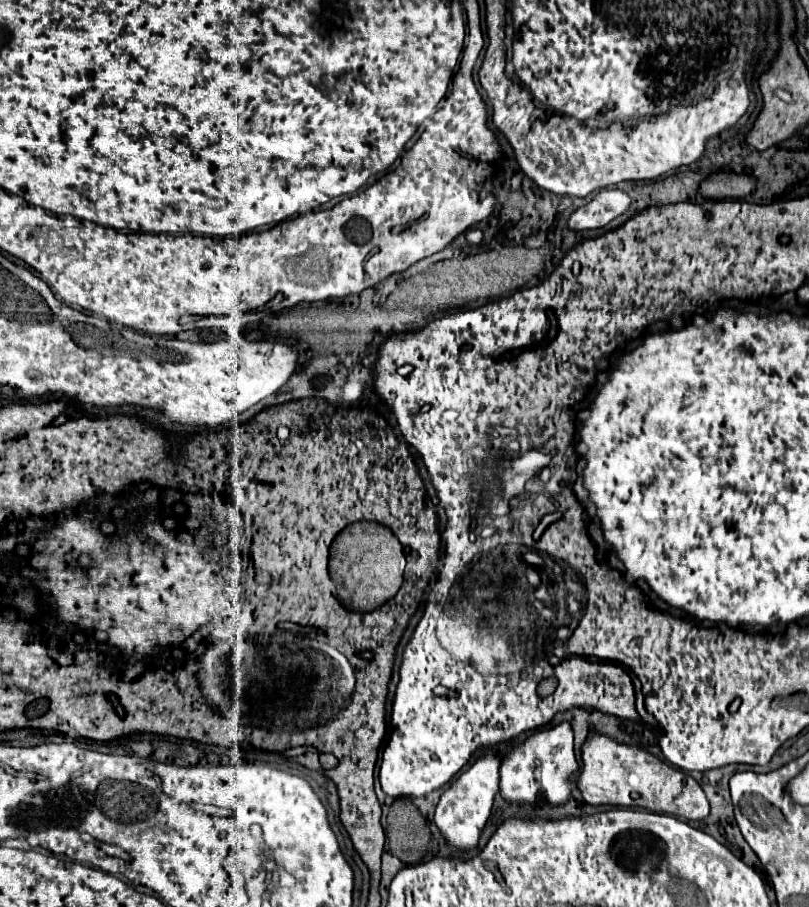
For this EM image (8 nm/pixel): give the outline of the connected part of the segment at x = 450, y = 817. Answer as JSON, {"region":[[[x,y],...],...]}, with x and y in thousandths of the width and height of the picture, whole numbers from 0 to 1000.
{"region":[[[600,830],[590,835],[587,841],[555,865],[555,870],[548,872],[538,892],[538,907],[560,934],[580,936],[592,929],[595,914],[600,912],[600,905],[609,890],[609,881],[617,872],[617,843],[617,832]]]}

